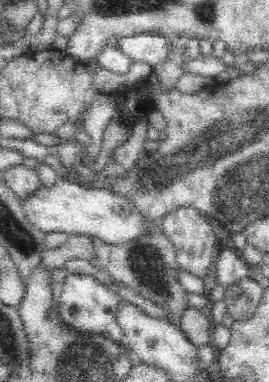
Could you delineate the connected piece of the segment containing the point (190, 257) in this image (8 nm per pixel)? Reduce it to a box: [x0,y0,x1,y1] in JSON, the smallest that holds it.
[160,207,217,279]

